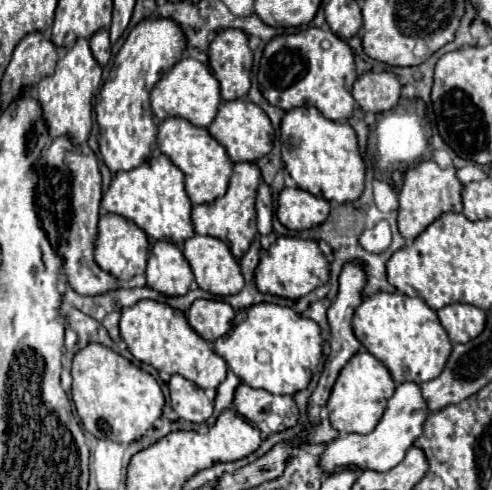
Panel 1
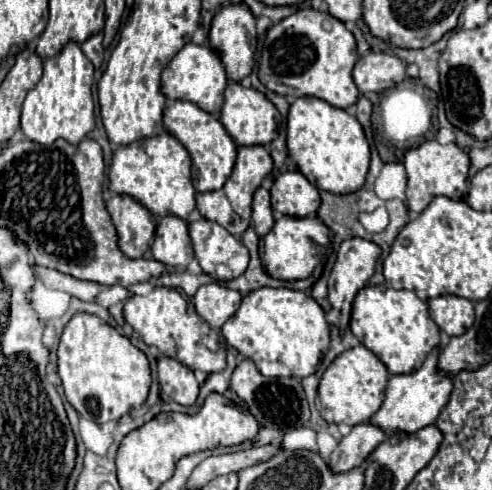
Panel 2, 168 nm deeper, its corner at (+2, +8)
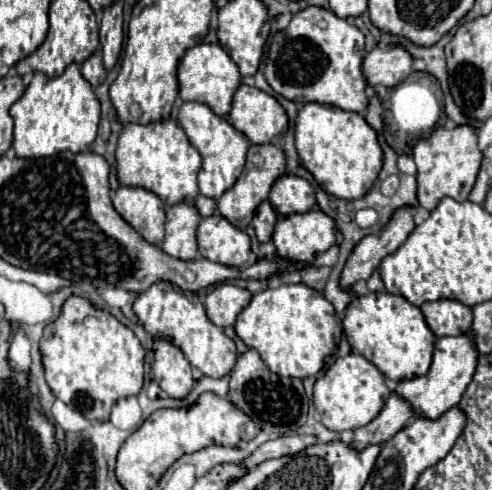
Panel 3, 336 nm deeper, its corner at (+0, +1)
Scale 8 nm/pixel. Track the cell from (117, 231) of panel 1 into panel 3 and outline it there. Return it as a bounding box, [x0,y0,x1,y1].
[113,187,165,245]

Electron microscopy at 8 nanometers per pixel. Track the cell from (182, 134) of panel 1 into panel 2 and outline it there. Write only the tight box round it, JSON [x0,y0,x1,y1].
[163,100,237,192]

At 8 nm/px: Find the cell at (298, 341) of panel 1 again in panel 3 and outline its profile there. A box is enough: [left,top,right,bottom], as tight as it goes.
[235,283,339,379]

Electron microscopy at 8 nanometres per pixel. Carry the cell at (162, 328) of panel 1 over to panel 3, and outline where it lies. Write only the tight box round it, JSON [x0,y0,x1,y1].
[133,283,237,377]

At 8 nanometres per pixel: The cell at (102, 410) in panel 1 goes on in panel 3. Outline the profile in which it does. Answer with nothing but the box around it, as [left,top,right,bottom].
[41,297,145,421]

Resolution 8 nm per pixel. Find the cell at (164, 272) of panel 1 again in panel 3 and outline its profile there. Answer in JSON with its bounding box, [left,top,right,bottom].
[161,203,199,261]

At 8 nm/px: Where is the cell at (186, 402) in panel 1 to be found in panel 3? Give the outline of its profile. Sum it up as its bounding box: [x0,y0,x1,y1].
[153,339,195,399]

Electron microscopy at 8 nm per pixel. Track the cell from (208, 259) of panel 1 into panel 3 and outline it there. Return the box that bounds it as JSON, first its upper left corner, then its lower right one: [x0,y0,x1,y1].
[197,213,251,267]

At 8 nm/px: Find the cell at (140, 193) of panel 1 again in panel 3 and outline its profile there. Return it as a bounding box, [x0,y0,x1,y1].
[117,121,201,207]

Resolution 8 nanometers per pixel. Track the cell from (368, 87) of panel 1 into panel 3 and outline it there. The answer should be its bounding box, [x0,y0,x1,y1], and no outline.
[363,45,411,87]

